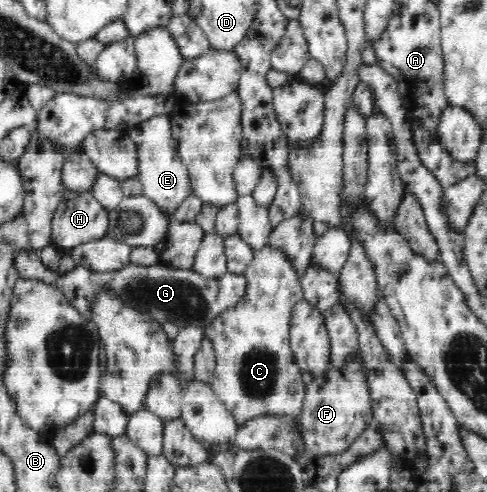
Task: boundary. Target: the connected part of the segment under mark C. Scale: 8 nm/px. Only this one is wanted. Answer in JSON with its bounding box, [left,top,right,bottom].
[203,245,306,429]

